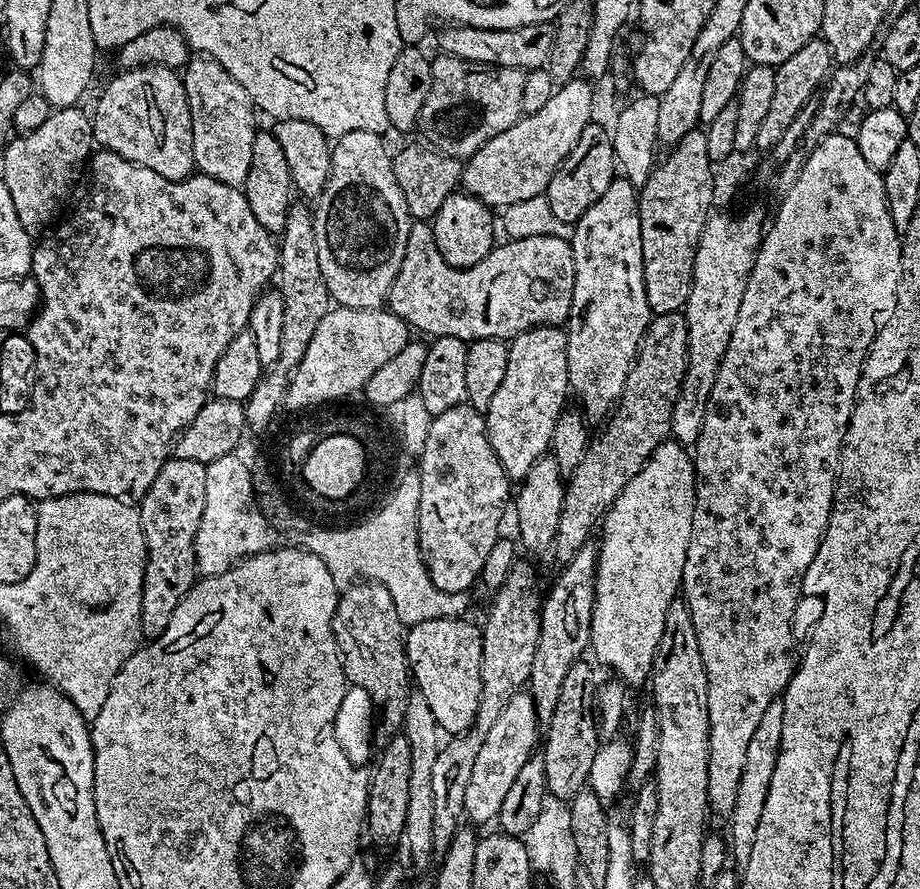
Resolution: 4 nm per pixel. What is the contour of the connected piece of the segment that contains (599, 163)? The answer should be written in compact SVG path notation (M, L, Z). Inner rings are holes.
M599 122L588 124L586 130L578 134L578 142L574 142L570 154L562 158L548 183L546 195L555 217L575 225L582 214L586 214L586 210L590 210L590 206L594 206L594 202L606 194L606 186L610 186L610 182L617 179L617 176L617 158L609 129L604 129Z

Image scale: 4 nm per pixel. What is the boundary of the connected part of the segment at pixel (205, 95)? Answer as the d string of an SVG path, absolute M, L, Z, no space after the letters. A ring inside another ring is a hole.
M197 55L189 59L182 79L192 119L195 171L226 186L240 188L246 182L246 174L250 174L250 158L258 131L258 112L252 99L244 87L226 74L223 66L209 56Z

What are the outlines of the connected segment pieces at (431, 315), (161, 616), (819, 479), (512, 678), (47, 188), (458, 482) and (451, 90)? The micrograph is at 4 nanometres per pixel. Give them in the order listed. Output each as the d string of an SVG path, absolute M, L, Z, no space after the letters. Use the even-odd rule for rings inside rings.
M416 222L409 230L405 257L394 278L386 301L387 307L402 318L409 329L416 328L428 338L449 336L465 342L494 338L511 342L518 334L541 326L564 326L568 323L570 306L574 298L574 254L572 245L562 237L518 237L506 244L493 247L473 268L455 268L442 258L432 237L431 227Z
M173 455L150 482L150 490L138 501L140 525L148 557L144 563L144 585L140 607L140 635L145 641L157 640L170 626L170 618L182 598L198 579L196 570L196 535L202 510L206 506L206 470L202 462Z
M833 134L833 135L830 135L830 136L826 136L826 137L823 137L823 139L821 139L821 140L820 140L820 141L819 141L819 143L817 143L817 144L820 144L820 145L818 145L818 146L817 146L817 148L816 148L816 149L814 149L814 150L813 150L813 152L812 152L812 153L811 153L811 152L810 152L810 151L809 151L809 152L808 152L808 153L807 153L807 155L805 155L805 157L804 157L804 165L803 165L803 166L802 166L802 170L801 170L801 171L800 171L800 173L799 173L799 174L798 174L798 178L797 178L797 179L796 179L796 180L795 180L795 182L794 182L794 183L793 183L793 184L791 184L791 185L790 185L790 187L789 187L789 188L788 188L788 189L786 189L786 191L785 191L785 192L784 192L784 193L783 193L783 196L784 196L784 201L782 201L782 202L781 202L781 204L780 204L780 209L778 209L778 210L777 210L777 212L776 212L776 217L774 217L774 218L773 218L773 220L772 220L772 217L771 217L771 220L770 220L770 223L769 223L769 224L768 224L768 225L767 225L767 228L766 228L766 231L765 231L765 233L764 233L764 238L763 238L763 240L761 240L761 241L760 241L760 249L759 249L759 250L758 250L758 254L757 254L757 255L756 255L756 261L755 261L755 262L754 262L754 270L753 270L753 271L752 271L752 273L751 273L751 274L750 274L750 278L749 278L749 279L748 279L748 281L747 281L747 282L746 282L746 294L742 294L742 306L738 306L738 322L734 322L734 330L733 330L733 331L732 331L732 333L731 333L731 334L730 334L730 346L726 346L726 354L725 354L725 355L724 355L724 357L723 357L723 358L722 358L722 362L721 362L721 363L720 363L720 365L719 365L719 366L718 366L718 378L714 378L714 390L710 390L710 402L706 402L706 418L705 418L705 419L704 419L704 421L703 421L703 422L702 422L702 434L701 434L701 435L700 435L700 437L699 437L699 438L698 438L698 442L697 442L697 443L696 443L696 444L695 444L695 446L694 446L694 463L695 463L695 466L696 466L696 502L695 502L695 504L693 504L693 505L691 505L691 508L690 508L690 527L689 527L689 529L688 529L688 553L687 553L687 554L686 554L686 566L685 566L685 567L684 567L684 569L683 569L683 570L682 570L682 597L683 597L683 599L684 599L684 601L685 601L685 603L687 603L687 604L688 604L688 606L689 606L689 612L690 612L690 614L691 614L691 615L692 615L692 618L693 618L693 626L694 626L694 630L695 630L695 631L696 631L696 632L697 632L697 640L698 640L698 647L699 647L699 649L700 649L700 651L701 651L701 656L702 656L702 662L704 662L704 663L705 663L705 672L706 672L706 678L707 678L707 679L708 679L708 722L709 722L709 725L708 725L708 807L709 807L709 809L711 809L711 811L712 811L712 812L713 812L713 813L715 813L715 812L717 812L717 814L718 814L718 815L720 815L720 816L724 816L724 818L728 818L728 817L731 817L731 815L732 815L732 811L733 811L733 810L734 810L734 801L735 801L735 799L737 799L737 798L738 798L738 782L742 782L742 766L744 766L744 765L745 765L745 764L746 764L746 746L750 746L750 737L752 737L752 735L754 735L754 726L758 726L758 722L762 722L762 714L766 714L766 706L770 706L770 702L771 702L771 701L772 701L772 699L773 699L773 698L776 698L776 697L779 697L779 696L780 696L780 695L781 695L781 693L783 693L783 691L784 691L784 689L785 689L785 688L787 688L787 687L788 687L788 679L789 679L789 678L790 678L790 677L791 677L791 676L792 676L792 674L793 674L793 671L794 671L794 656L793 656L793 660L792 660L792 619L794 619L794 618L795 618L795 616L796 616L796 607L798 607L798 606L799 606L799 604L800 604L800 596L801 596L801 597L802 597L802 593L803 593L803 592L804 592L804 575L805 575L805 574L806 574L806 570L807 570L807 569L808 569L808 567L809 567L809 566L810 566L810 562L814 562L814 554L818 554L818 546L819 546L819 545L820 545L820 540L821 540L821 538L823 538L823 536L824 536L824 531L826 531L826 529L827 529L827 528L828 528L828 519L829 519L829 518L830 518L830 514L831 514L831 513L832 513L832 494L833 494L833 492L835 492L835 491L836 491L836 474L837 474L837 472L839 472L839 470L840 470L840 447L842 447L842 445L844 445L844 431L846 431L846 430L847 430L847 429L848 429L848 426L849 426L849 424L851 424L851 423L852 423L852 407L854 407L854 405L855 405L855 404L856 404L856 387L857 387L857 386L858 386L858 382L859 382L859 381L860 381L860 371L861 371L861 370L862 370L862 366L863 366L863 365L864 365L864 360L865 360L865 358L866 358L866 357L867 357L867 356L868 356L868 351L870 351L870 350L871 350L871 349L872 349L872 340L873 340L873 339L874 339L874 338L875 338L875 337L876 337L876 334L877 334L877 331L878 331L878 319L877 319L877 320L876 320L876 315L878 315L878 314L879 314L879 312L881 312L881 314L884 314L884 313L887 313L887 312L888 312L888 311L889 311L889 310L890 310L890 309L891 309L891 308L892 308L892 307L894 307L894 305L896 305L896 291L897 291L897 290L898 290L898 286L899 286L899 285L900 285L900 279L901 279L901 278L902 278L902 258L901 258L901 257L900 257L900 250L901 250L901 247L902 247L902 236L901 236L901 233L900 233L900 232L899 232L899 231L898 231L898 229L896 229L896 227L895 227L895 226L894 226L894 222L893 222L893 221L892 221L892 219L891 219L891 218L890 218L890 210L889 210L889 209L888 209L888 203L887 203L887 202L886 202L886 194L885 194L885 193L884 193L884 178L883 178L883 175L881 175L881 173L879 173L879 172L876 172L876 171L875 171L875 170L874 170L874 166L870 166L870 162L866 162L866 158L862 158L862 150L858 150L858 146L857 146L857 145L856 145L856 141L855 141L855 139L853 139L853 137L851 137L851 136L842 136L842 135L839 135L839 134Z
M513 563L506 574L506 582L495 589L492 609L488 612L488 621L482 624L482 694L478 698L478 710L474 722L469 728L453 735L452 740L443 745L435 759L431 771L432 809L434 809L433 846L436 850L447 849L448 843L457 828L461 827L466 802L466 785L470 783L470 770L474 770L474 761L478 759L478 750L494 726L494 718L502 715L502 706L510 703L516 692L527 685L530 678L530 666L534 664L534 650L538 648L540 633L541 593L535 592L536 572L528 564Z
M79 107L53 111L38 130L9 139L2 155L6 190L10 190L10 198L14 198L14 210L18 210L22 230L30 234L43 233L57 223L60 207L67 202L80 171L83 168L85 171L94 151L92 121L87 111L80 111Z
M467 402L442 410L442 414L432 417L426 446L418 457L418 464L422 482L416 519L420 556L438 590L468 592L471 584L479 581L486 558L490 558L490 550L501 539L500 519L504 516L504 507L510 504L510 481L490 446L487 419Z
M443 54L437 57L432 60L430 94L426 94L418 128L424 131L423 139L436 151L467 158L490 138L502 134L502 130L510 130L520 120L525 72L466 62Z

